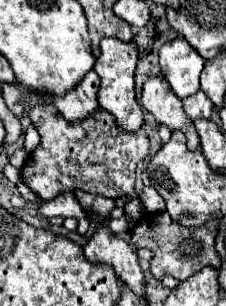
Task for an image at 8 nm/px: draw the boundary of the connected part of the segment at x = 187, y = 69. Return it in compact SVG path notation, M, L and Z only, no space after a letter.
M175 39L165 43L159 49L159 63L161 75L181 99L199 91L199 75L205 61L191 49L191 45L187 45L187 41Z

